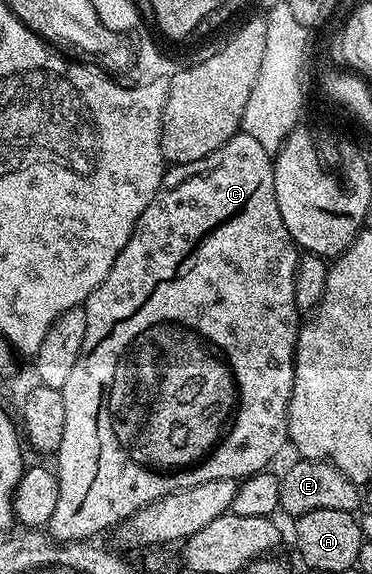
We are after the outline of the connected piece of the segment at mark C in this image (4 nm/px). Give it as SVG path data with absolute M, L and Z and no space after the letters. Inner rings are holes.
M241 131L202 159L165 168L162 183L158 191L154 191L154 199L150 199L146 211L138 215L126 247L122 247L118 259L114 259L114 267L110 267L110 275L102 279L100 286L84 302L86 339L82 339L78 363L74 363L62 390L66 419L62 443L54 454L54 472L60 481L60 494L54 515L50 515L46 526L51 540L87 542L107 525L115 526L152 501L179 489L189 489L210 479L243 479L265 472L276 452L286 445L288 400L294 383L292 361L296 357L296 335L300 332L302 317L294 299L298 246L286 231L286 223L282 223L282 211L274 195L273 160L273 154L264 150L257 139Z

